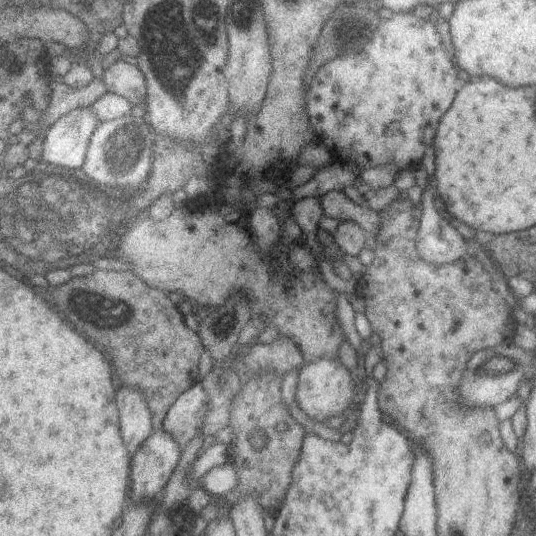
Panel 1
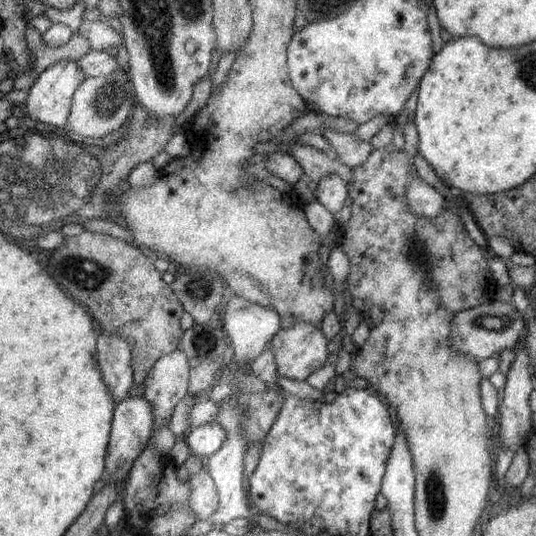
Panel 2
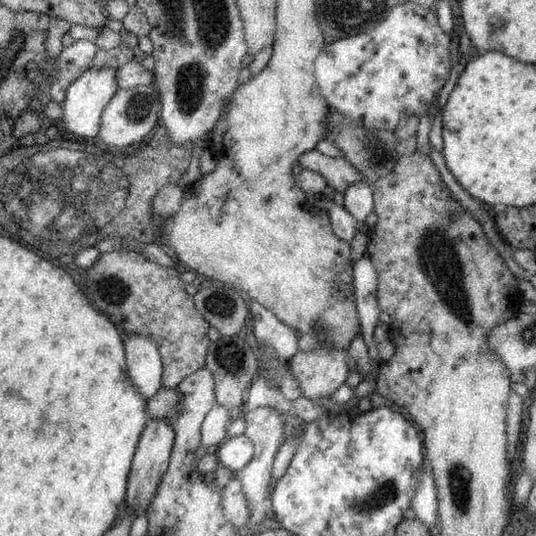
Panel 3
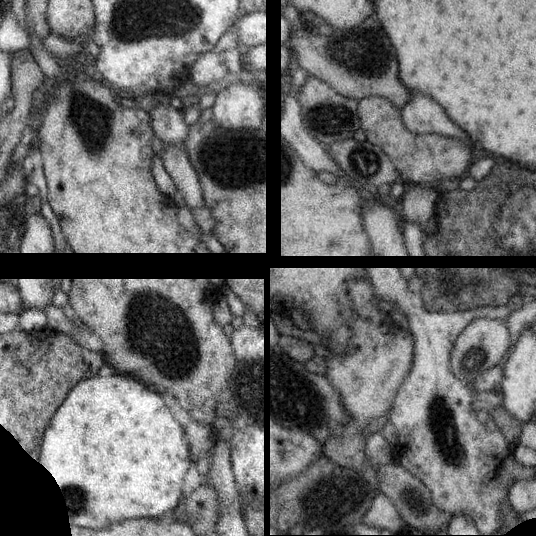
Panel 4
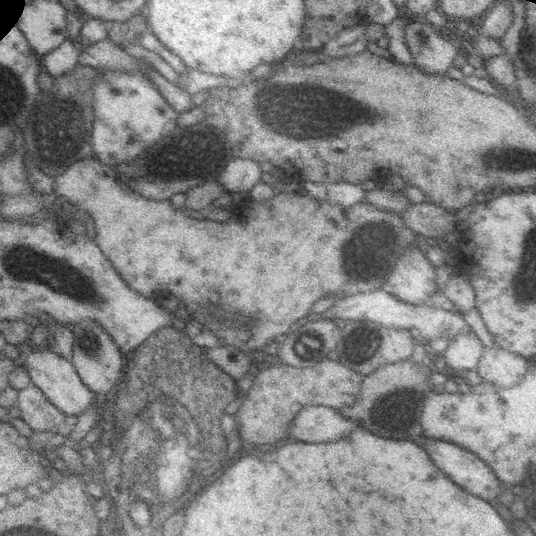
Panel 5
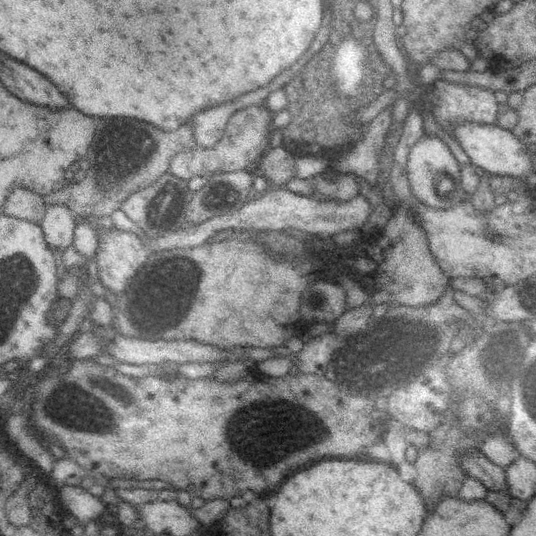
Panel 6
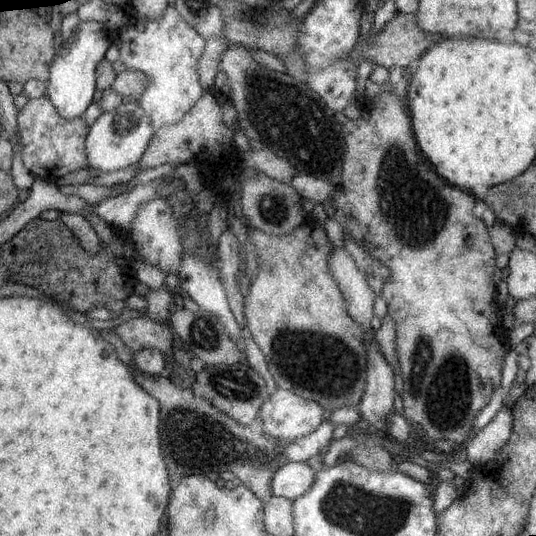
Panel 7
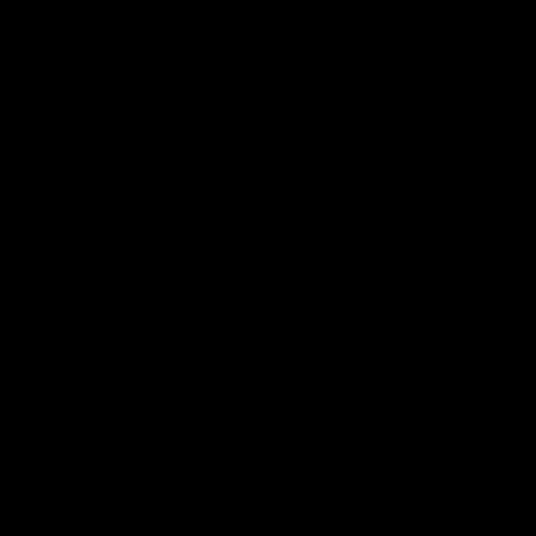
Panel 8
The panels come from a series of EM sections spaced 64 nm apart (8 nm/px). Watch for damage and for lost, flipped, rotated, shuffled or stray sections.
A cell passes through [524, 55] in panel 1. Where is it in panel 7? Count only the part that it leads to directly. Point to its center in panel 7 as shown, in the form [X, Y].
[459, 0]

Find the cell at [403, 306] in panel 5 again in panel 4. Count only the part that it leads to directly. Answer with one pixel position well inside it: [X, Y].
[290, 126]

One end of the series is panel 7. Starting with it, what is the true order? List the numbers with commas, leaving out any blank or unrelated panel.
7, 6, 4, 5, 3, 2, 1

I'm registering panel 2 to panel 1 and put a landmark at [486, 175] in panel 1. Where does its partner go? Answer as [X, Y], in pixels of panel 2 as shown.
[467, 136]

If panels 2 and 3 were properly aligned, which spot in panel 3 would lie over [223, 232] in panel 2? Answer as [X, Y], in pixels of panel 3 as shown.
[249, 247]

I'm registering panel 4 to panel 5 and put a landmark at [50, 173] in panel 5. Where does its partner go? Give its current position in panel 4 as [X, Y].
[363, 483]

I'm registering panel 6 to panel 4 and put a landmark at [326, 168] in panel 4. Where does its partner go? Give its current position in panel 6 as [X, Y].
[207, 232]

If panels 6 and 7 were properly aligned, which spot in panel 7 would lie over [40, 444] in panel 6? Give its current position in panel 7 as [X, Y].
[497, 428]

